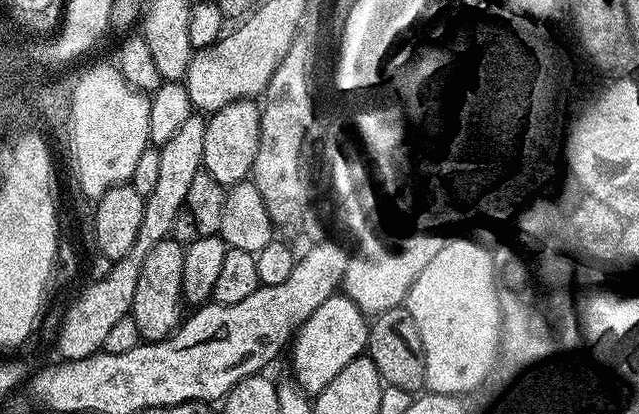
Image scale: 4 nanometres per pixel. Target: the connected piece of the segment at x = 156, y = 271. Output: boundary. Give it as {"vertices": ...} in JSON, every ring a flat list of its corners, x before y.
{"vertices":[[173,238,158,242,146,262,142,262,142,274,138,274,138,286,134,286,134,302,130,317,137,324,141,337,145,341,168,338,180,326,186,312,182,295,182,262,185,245]]}

